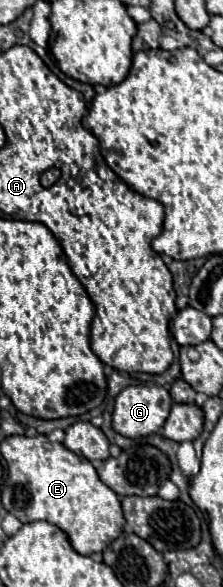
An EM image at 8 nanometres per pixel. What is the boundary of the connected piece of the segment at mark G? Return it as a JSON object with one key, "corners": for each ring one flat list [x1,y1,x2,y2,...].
{"corners":[[126,387,116,397,116,405,112,411,114,431,130,439,154,435,162,429,170,413,170,405,172,401,164,387]]}

